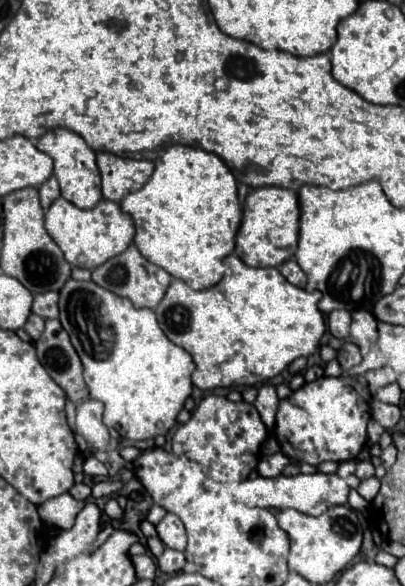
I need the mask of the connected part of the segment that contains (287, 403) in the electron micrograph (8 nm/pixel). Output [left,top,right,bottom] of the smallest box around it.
[276,376,370,466]

